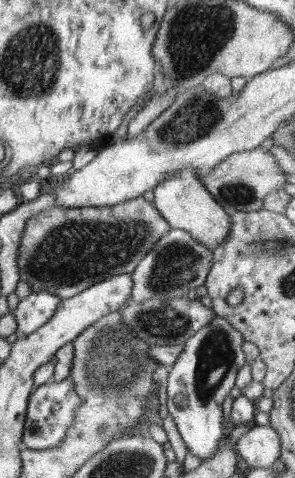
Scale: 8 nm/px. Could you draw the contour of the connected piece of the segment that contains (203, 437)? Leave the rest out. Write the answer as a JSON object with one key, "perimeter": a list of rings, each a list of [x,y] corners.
{"perimeter":[[[214,316],[212,323],[196,331],[166,377],[168,413],[174,418],[185,446],[203,461],[222,447],[220,441],[225,439],[222,405],[235,385],[238,370],[246,363],[243,336],[226,320],[224,316]]]}

